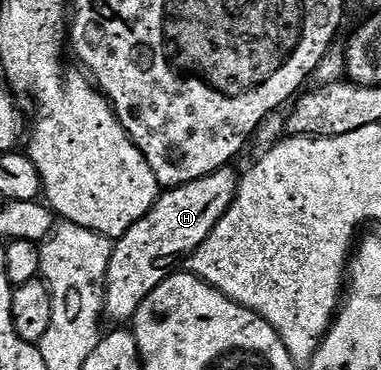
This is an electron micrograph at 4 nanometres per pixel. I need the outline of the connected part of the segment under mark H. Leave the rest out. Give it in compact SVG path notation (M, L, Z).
M233 168L216 170L214 174L203 176L186 186L174 186L166 189L160 195L147 216L139 220L121 238L116 239L113 255L109 261L109 271L105 277L105 314L113 317L117 324L125 324L137 313L139 304L149 295L165 277L167 277L165 265L173 262L176 258L188 259L194 250L199 249L203 240L219 224L219 220L231 208L231 204L237 199L237 187L239 185L239 174Z

